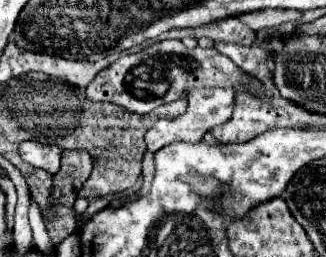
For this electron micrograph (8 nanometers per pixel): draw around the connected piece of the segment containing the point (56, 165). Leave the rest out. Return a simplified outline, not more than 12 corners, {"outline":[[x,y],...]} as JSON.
{"outline":[[36,141],[20,145],[20,157],[40,169],[60,169],[60,149]]}

